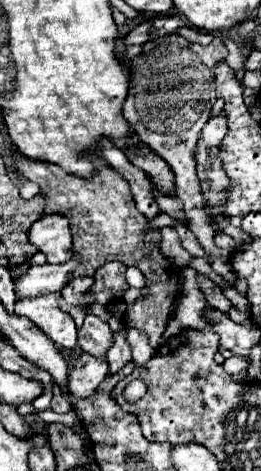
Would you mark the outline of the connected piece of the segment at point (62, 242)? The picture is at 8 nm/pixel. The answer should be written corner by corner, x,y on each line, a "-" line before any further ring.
54,213
42,215
28,233
30,243
42,251
48,263
64,263
72,257
72,237
68,229
68,219

